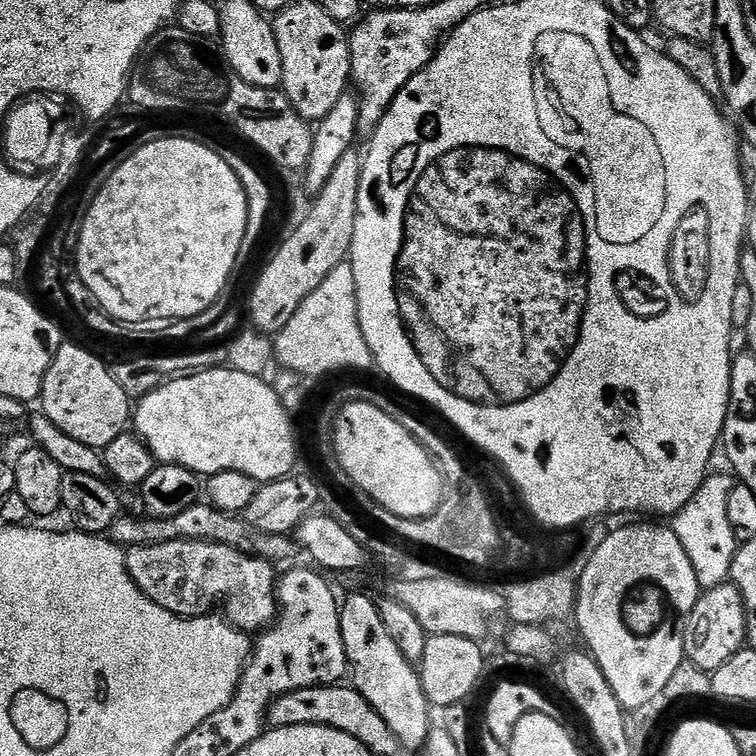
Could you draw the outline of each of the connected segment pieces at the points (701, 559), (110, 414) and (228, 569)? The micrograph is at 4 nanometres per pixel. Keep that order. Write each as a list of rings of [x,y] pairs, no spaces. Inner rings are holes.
[[[729,474],[705,476],[702,486],[698,486],[698,494],[694,494],[694,498],[690,498],[690,502],[686,502],[686,506],[682,506],[682,510],[670,520],[670,527],[682,542],[700,587],[704,590],[729,583],[732,574],[738,547],[734,530],[730,527],[728,513],[733,483],[733,477]]]
[[[68,342],[61,343],[56,355],[52,357],[52,365],[50,370],[46,370],[44,385],[40,387],[38,404],[44,407],[41,408],[43,415],[48,416],[50,422],[58,426],[58,430],[97,450],[103,450],[107,444],[114,442],[114,438],[121,436],[130,424],[130,401],[126,390],[114,382],[111,367],[107,363],[104,365],[94,353]]]
[[[204,540],[168,541],[161,544],[134,545],[125,551],[126,566],[130,578],[162,610],[170,610],[176,616],[207,616],[219,614],[239,632],[259,634],[276,619],[276,582],[278,572],[267,560],[240,553],[228,545]]]

